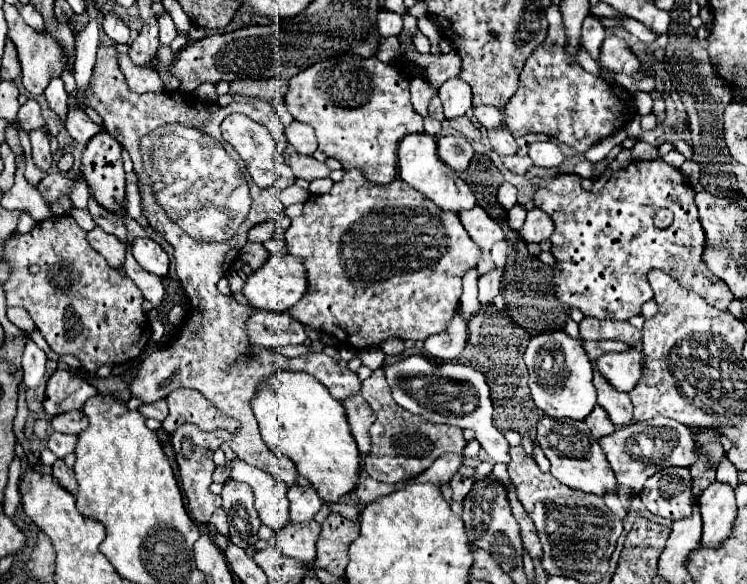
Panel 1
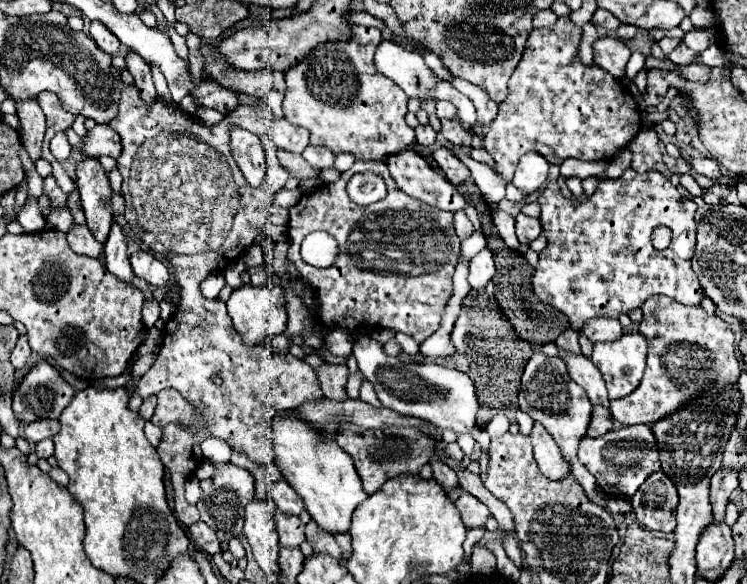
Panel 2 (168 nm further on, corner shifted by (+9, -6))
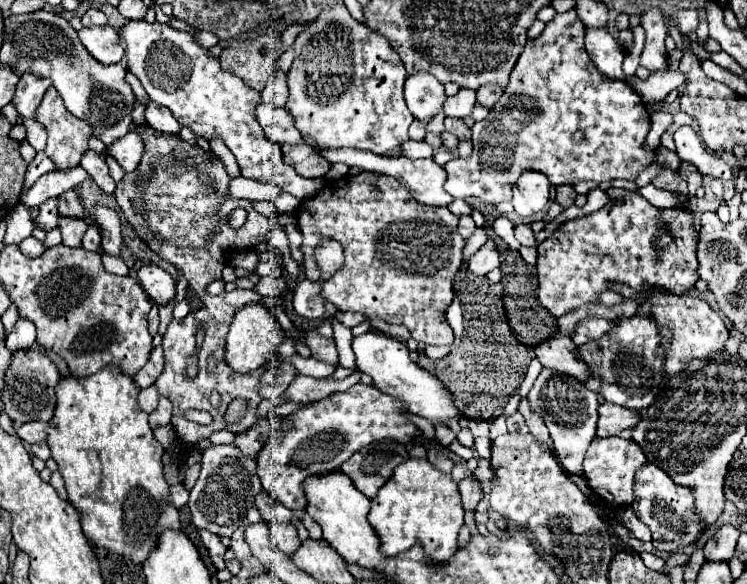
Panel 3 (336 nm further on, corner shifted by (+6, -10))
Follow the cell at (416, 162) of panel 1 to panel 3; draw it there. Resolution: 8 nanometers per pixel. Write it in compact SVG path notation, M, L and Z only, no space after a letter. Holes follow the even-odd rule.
M301 132L303 140L314 147L321 150L322 156L327 158L327 162L335 164L335 162L343 162L347 164L349 168L361 168L361 170L371 170L371 172L381 172L381 174L387 174L387 176L393 176L397 178L411 194L417 202L421 204L427 204L427 206L449 206L453 202L453 198L443 190L443 184L445 184L445 168L435 164L433 158L423 158L423 160L413 160L413 158L405 158L405 156L377 156L377 154L371 154L371 152L361 152L361 150L353 148L338 148L330 149L317 144L313 138L303 134Z

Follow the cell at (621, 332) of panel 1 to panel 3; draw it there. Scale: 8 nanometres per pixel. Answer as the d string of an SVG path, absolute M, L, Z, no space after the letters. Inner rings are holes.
M587 318L585 322L581 322L581 326L577 326L577 336L573 336L573 342L577 346L589 344L601 336L605 336L615 324L611 320L599 320L599 318Z

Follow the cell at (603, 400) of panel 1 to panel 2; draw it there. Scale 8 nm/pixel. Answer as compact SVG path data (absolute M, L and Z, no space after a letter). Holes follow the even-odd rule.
M558 350L558 358L566 360L566 368L568 368L570 378L586 390L590 402L594 406L600 404L600 406L608 408L610 400L608 400L608 394L606 394L604 378L602 378L600 370L592 364L592 360L582 356L582 354L570 354L570 352L564 352L564 350Z

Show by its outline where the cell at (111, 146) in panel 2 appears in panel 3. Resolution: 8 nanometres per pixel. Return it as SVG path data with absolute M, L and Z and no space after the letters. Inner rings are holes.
M129 132L123 138L117 138L111 146L109 146L109 154L119 162L119 166L125 172L133 172L141 160L141 138L137 138L137 132Z

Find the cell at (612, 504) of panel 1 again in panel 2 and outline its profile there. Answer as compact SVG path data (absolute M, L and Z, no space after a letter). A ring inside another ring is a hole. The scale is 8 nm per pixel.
M534 354L528 360L526 370L522 374L522 388L518 392L518 402L520 402L520 410L532 410L532 418L540 422L556 440L556 444L560 446L562 458L566 458L566 464L570 466L572 476L578 480L578 484L582 484L586 496L598 506L606 506L608 500L596 486L594 476L582 466L582 462L578 462L578 442L586 436L592 404L586 398L586 392L568 376L566 364L556 356L548 358L544 354Z

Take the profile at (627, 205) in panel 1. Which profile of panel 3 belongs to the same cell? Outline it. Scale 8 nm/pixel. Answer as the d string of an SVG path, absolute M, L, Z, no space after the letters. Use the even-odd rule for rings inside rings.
M619 190L615 196L623 198L623 204L605 204L601 210L567 220L559 224L553 234L543 240L537 250L537 296L543 308L547 308L553 316L565 316L579 306L599 304L599 294L611 290L611 286L621 284L633 290L653 290L665 288L673 294L685 294L691 290L697 280L697 230L693 224L693 212L685 206L677 208L657 208L649 200L645 200L637 190ZM669 232L673 242L665 248L659 248L659 236Z

